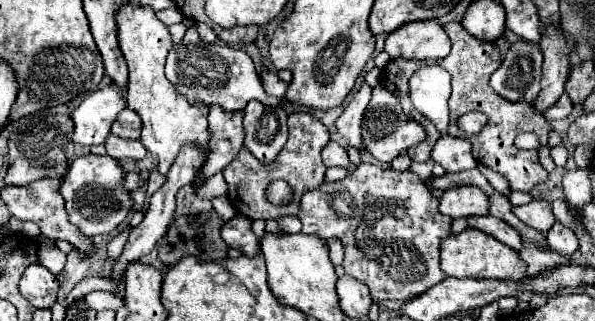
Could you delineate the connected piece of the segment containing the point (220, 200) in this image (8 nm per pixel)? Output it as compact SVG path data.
M227 196L215 197L211 200L211 203L217 214L224 219L224 221L228 221L236 215L236 209L231 205Z

